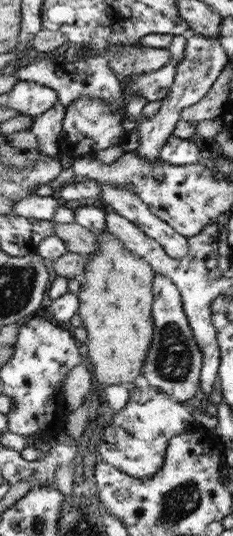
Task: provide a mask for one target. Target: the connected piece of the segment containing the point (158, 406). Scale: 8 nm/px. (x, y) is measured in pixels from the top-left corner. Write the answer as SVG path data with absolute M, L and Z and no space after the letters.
M150 385L134 387L130 404L100 432L103 442L97 447L99 459L106 459L122 472L136 478L151 477L161 470L169 442L177 434L190 430L193 422L193 414L186 406L159 389Z

